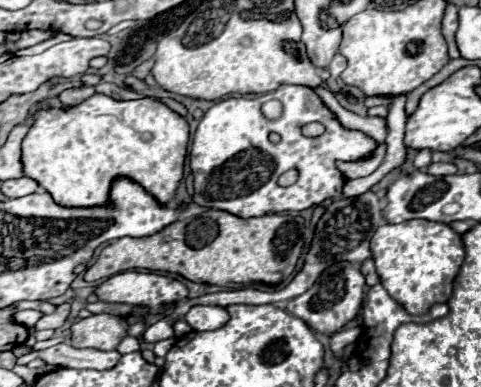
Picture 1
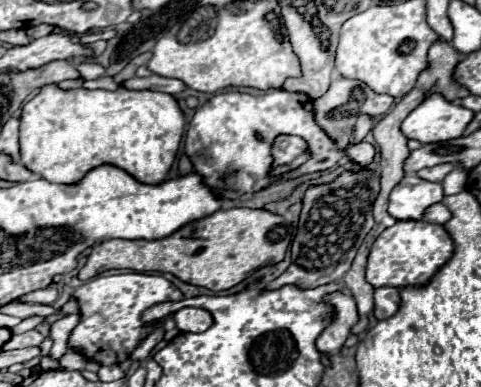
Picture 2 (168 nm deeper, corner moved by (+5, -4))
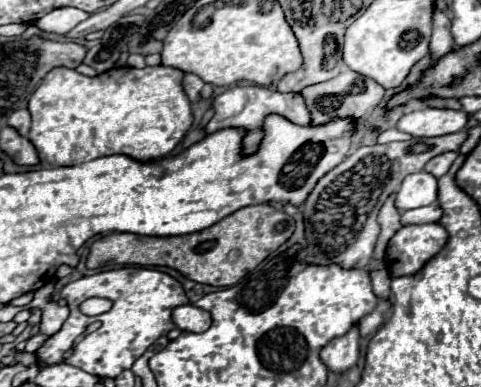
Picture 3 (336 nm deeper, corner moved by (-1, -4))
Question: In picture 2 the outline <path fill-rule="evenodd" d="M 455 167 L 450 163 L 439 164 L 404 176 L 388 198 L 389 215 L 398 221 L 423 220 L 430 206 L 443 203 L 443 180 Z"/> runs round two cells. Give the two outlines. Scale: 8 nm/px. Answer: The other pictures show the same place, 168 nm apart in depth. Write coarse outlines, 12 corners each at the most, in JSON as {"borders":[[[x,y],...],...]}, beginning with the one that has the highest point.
{"borders":[[[446,163],[422,168],[416,176],[428,182],[442,182],[456,165]],[[407,174],[390,193],[388,213],[423,220],[443,203],[442,182]]]}

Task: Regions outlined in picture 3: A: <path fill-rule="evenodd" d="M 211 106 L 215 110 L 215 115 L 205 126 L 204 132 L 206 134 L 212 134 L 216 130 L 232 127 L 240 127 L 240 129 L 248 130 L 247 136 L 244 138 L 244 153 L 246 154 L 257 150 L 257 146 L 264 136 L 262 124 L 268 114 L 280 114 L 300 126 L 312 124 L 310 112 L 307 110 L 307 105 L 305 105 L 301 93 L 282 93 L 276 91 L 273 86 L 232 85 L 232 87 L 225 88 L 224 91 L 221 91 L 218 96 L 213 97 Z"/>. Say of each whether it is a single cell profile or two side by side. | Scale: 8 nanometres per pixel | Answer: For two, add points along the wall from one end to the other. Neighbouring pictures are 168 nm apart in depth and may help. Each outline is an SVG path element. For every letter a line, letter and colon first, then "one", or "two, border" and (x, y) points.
A: one

